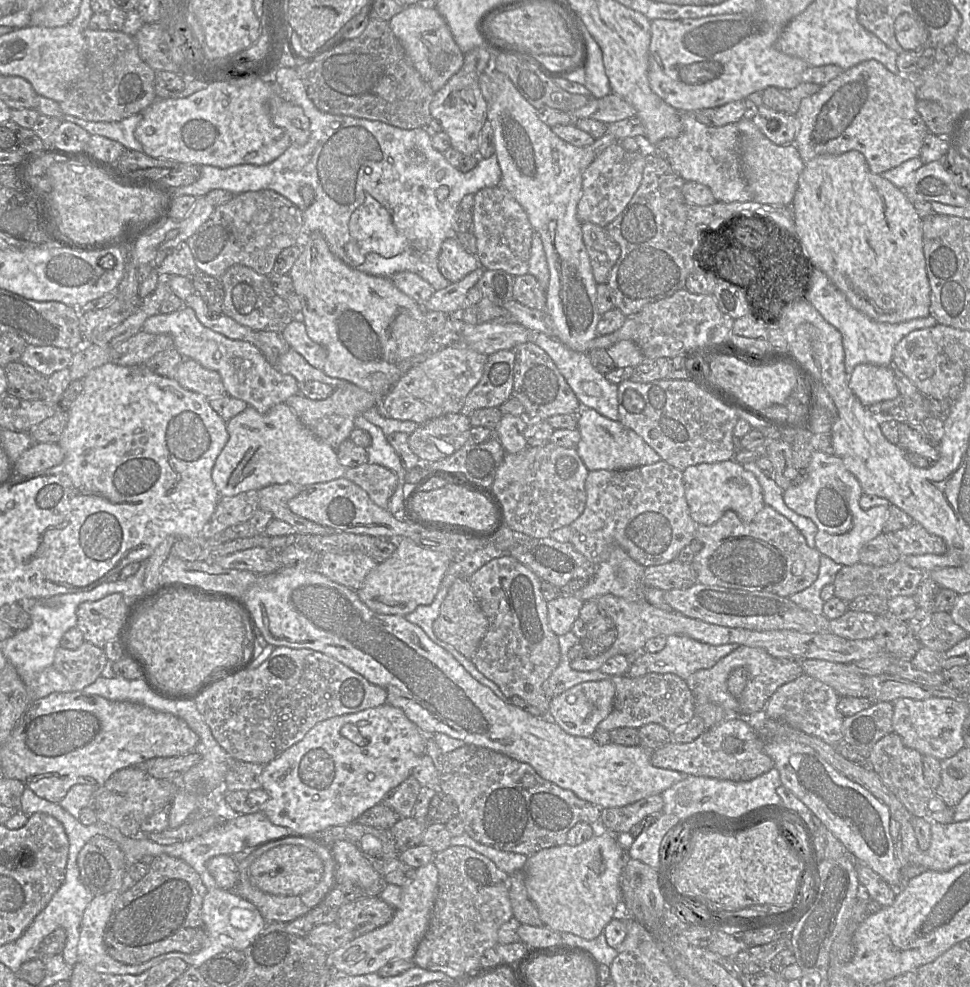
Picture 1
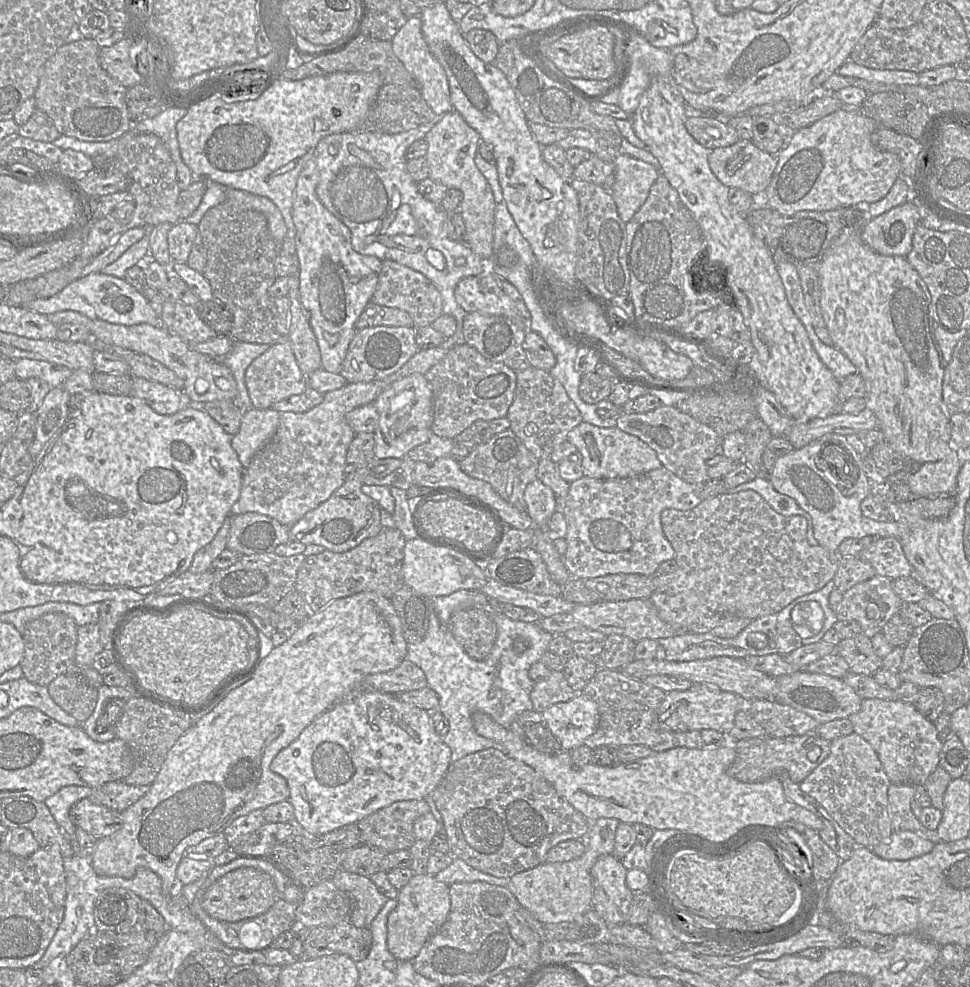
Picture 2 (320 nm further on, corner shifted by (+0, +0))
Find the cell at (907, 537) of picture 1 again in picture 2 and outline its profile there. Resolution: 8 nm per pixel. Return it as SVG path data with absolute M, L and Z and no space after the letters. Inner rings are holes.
M896 537L879 538L860 556L873 566L877 575L892 580L913 575L913 567L904 554L901 541Z

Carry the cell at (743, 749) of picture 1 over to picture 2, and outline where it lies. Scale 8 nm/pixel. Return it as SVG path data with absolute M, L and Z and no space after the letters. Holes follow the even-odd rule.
M817 732L804 735L776 738L763 736L757 738L730 741L734 743L736 757L733 763L727 768L728 776L741 782L763 782L768 779L790 779L794 783L801 783L830 753L830 742L821 738Z

